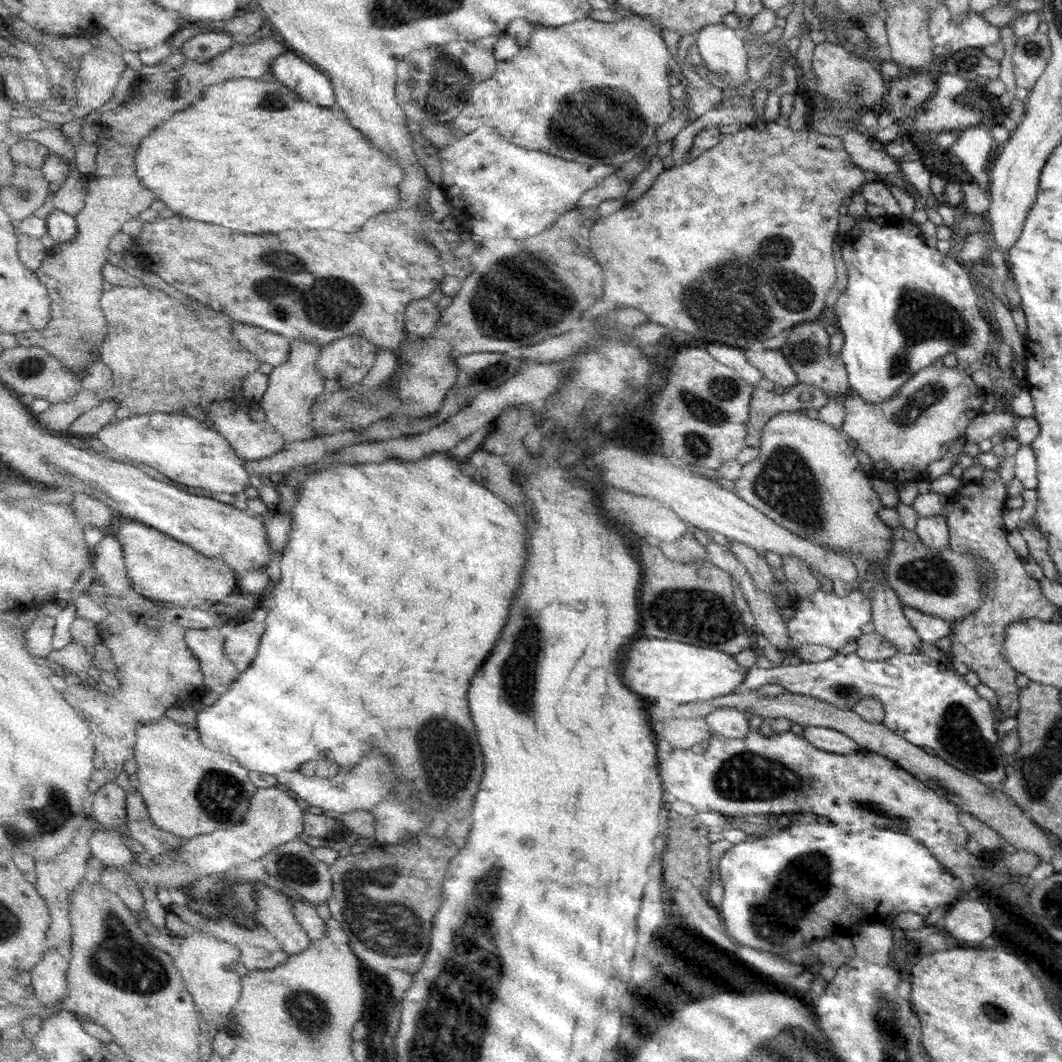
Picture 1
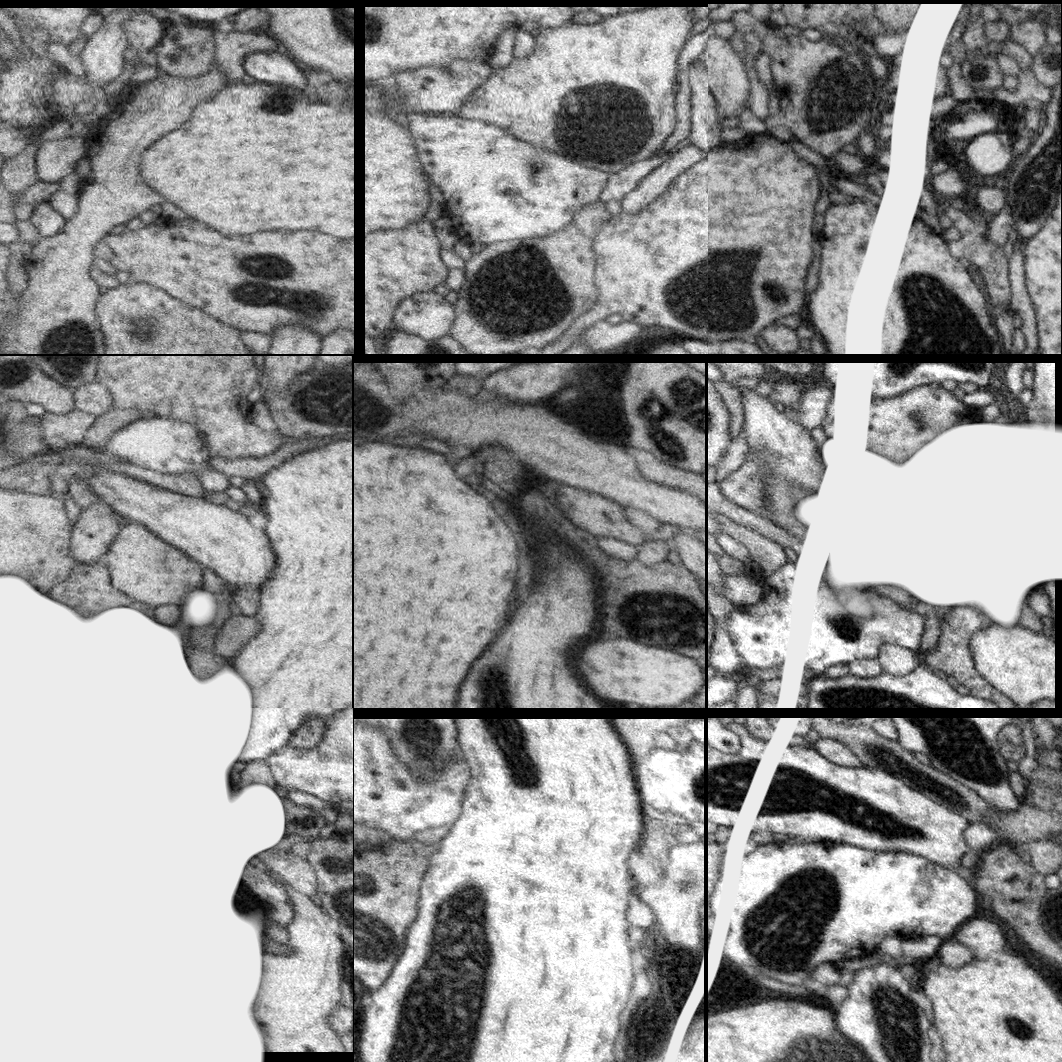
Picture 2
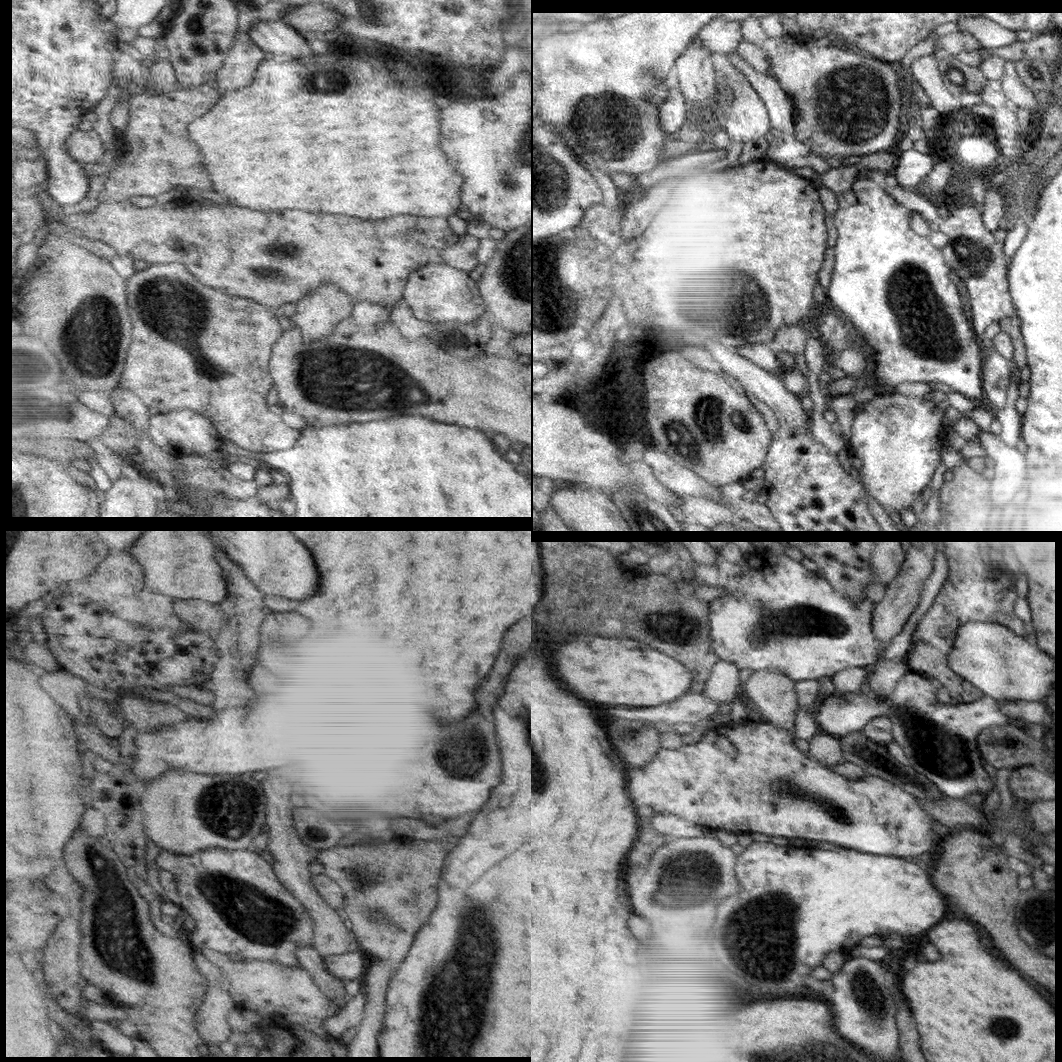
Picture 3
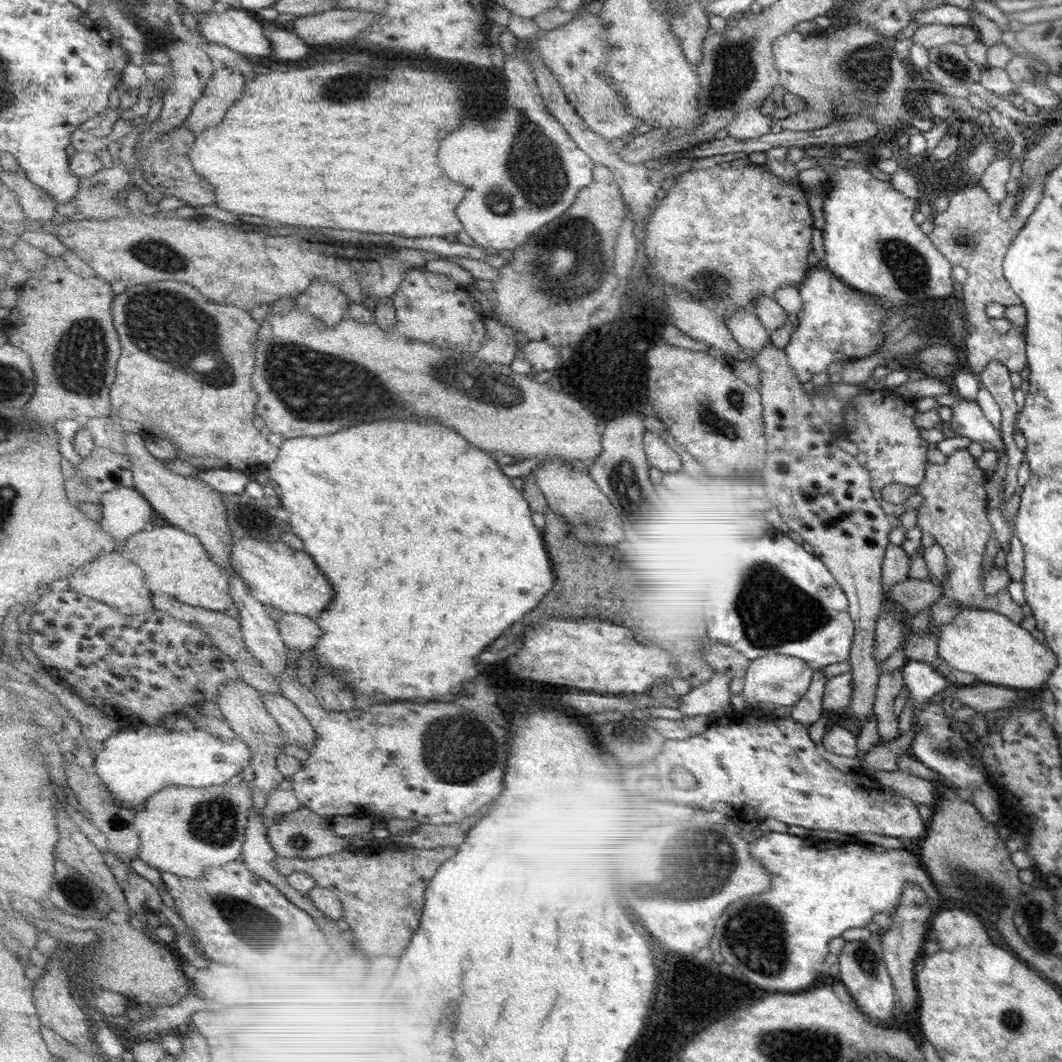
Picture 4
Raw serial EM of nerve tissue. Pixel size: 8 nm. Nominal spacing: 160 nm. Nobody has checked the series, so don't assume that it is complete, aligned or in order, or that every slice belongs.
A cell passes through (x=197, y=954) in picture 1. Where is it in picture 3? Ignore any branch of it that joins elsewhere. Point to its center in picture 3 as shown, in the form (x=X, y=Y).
(x=213, y=1025)

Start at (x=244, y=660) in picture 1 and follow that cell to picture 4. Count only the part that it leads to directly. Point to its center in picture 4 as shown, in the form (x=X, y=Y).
(x=301, y=634)

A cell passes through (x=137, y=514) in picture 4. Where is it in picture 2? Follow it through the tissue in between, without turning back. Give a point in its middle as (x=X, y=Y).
(x=99, y=525)

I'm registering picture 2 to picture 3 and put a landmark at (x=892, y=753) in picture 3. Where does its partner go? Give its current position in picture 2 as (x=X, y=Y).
(x=906, y=753)

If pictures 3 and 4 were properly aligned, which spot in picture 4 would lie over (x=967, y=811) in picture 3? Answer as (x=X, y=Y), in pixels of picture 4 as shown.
(x=974, y=800)

